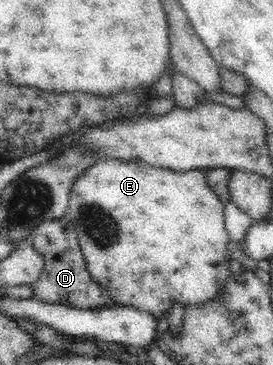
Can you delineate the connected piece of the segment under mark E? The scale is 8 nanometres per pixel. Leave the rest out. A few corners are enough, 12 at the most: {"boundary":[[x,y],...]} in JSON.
{"boundary":[[102,159],[65,218],[87,272],[160,320],[229,280],[206,170]]}

